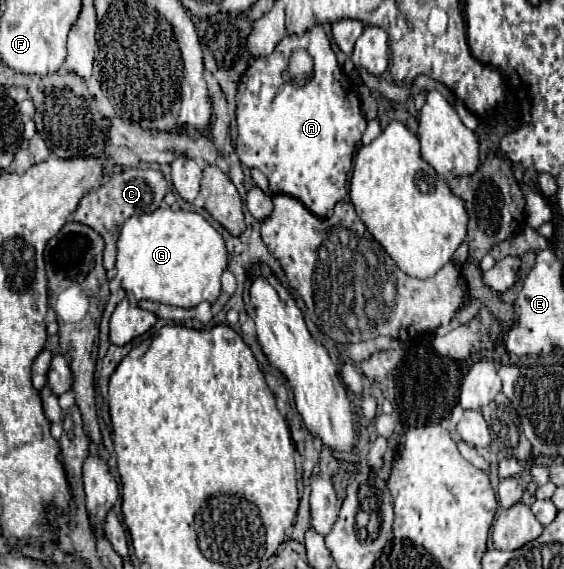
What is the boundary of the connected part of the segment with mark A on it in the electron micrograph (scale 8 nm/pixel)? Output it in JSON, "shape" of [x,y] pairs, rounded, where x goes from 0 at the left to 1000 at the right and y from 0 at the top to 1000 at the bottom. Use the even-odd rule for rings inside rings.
{"shape":[[[559,44],[555,51],[548,51],[548,54],[537,58],[537,62],[505,65],[505,69],[488,83],[488,90],[484,90],[477,100],[459,100],[459,104],[452,104],[452,107],[445,111],[445,118],[438,121],[438,128],[431,132],[431,139],[427,139],[427,146],[424,146],[424,156],[420,156],[420,223],[424,223],[424,241],[420,241],[420,251],[417,251],[417,265],[420,265],[424,279],[427,279],[427,286],[431,286],[434,293],[441,293],[441,297],[445,297],[445,293],[456,293],[459,301],[466,301],[466,304],[473,308],[473,315],[477,315],[477,332],[480,332],[484,343],[491,343],[491,339],[516,343],[516,346],[537,353],[537,360],[541,360],[551,374],[559,374],[562,381],[587,381],[587,378],[590,378],[594,357],[605,353],[605,350],[615,343],[615,336],[619,336],[619,329],[615,329],[615,304],[622,301],[622,290],[626,290],[626,265],[629,265],[633,255],[640,251],[640,237],[644,237],[644,230],[647,230],[647,220],[651,220],[651,213],[647,213],[647,206],[644,206],[644,199],[640,199],[640,178],[637,178],[633,156],[629,156],[629,149],[622,146],[622,139],[612,135],[612,128],[601,121],[598,100],[594,100],[594,93],[587,90],[583,65],[576,62],[576,54],[573,54],[569,44]],[[523,86],[541,86],[541,90],[555,100],[555,107],[559,107],[559,118],[555,118],[551,132],[541,135],[537,146],[523,146],[520,135],[516,135],[512,125],[509,125],[512,100],[516,100],[516,93],[520,93]]]}

